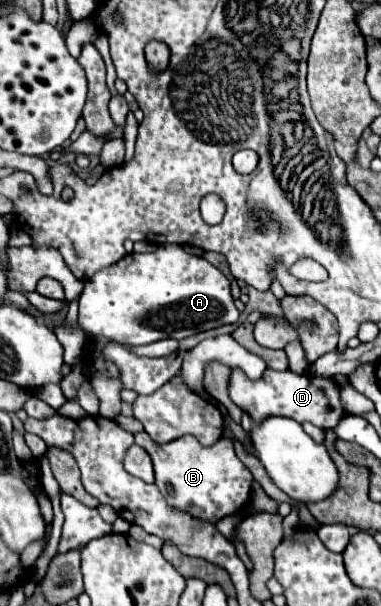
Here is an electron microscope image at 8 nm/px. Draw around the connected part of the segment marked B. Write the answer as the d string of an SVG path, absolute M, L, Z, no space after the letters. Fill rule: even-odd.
M145 431L134 436L135 443L148 450L154 472L156 486L170 506L190 512L196 518L216 522L228 514L234 514L250 500L250 486L254 482L252 472L238 460L234 452L234 442L230 438L220 438L214 446L202 446L194 436L182 436L166 444L156 444Z

